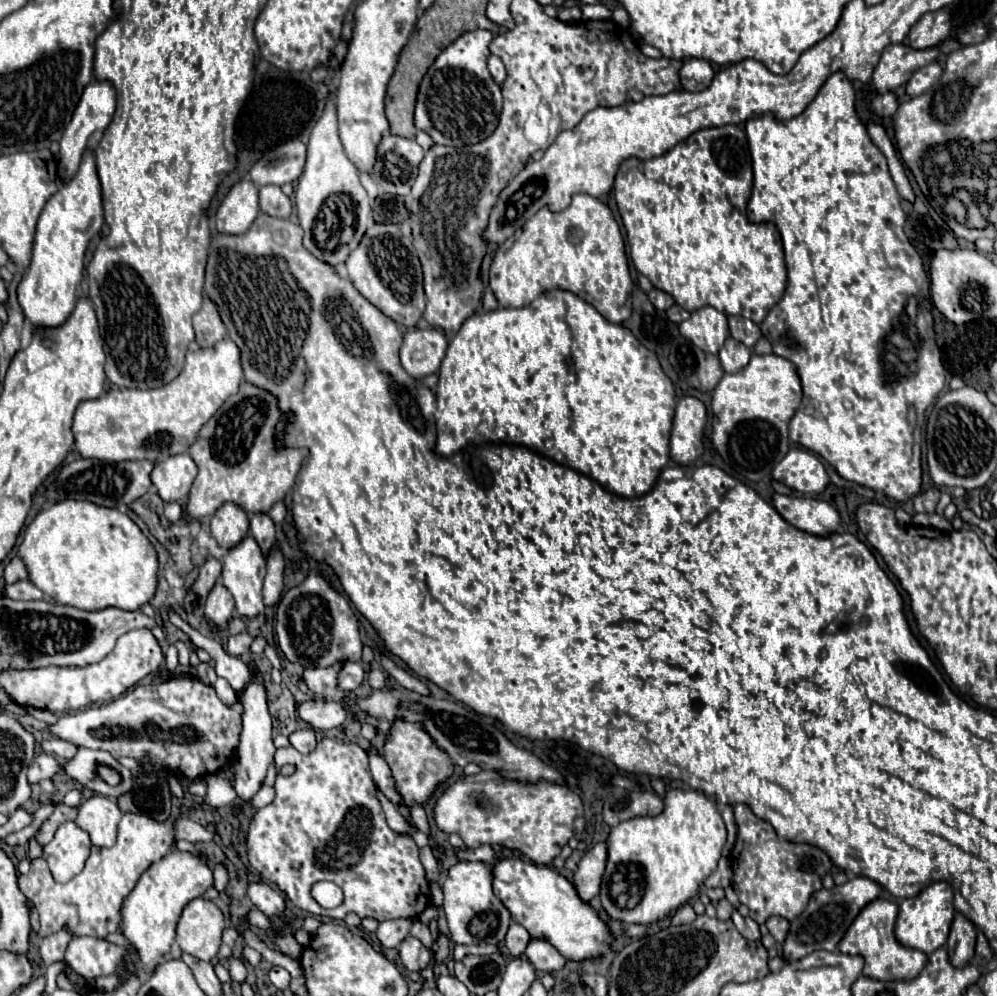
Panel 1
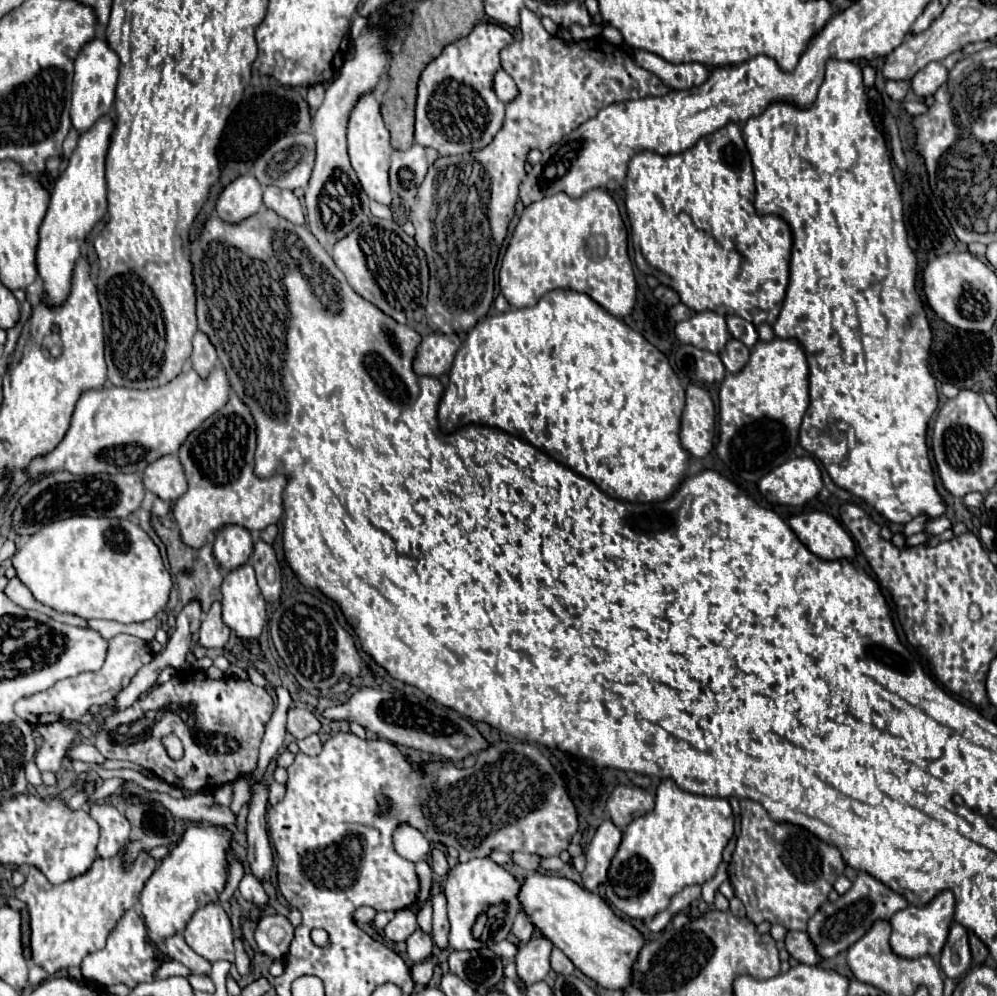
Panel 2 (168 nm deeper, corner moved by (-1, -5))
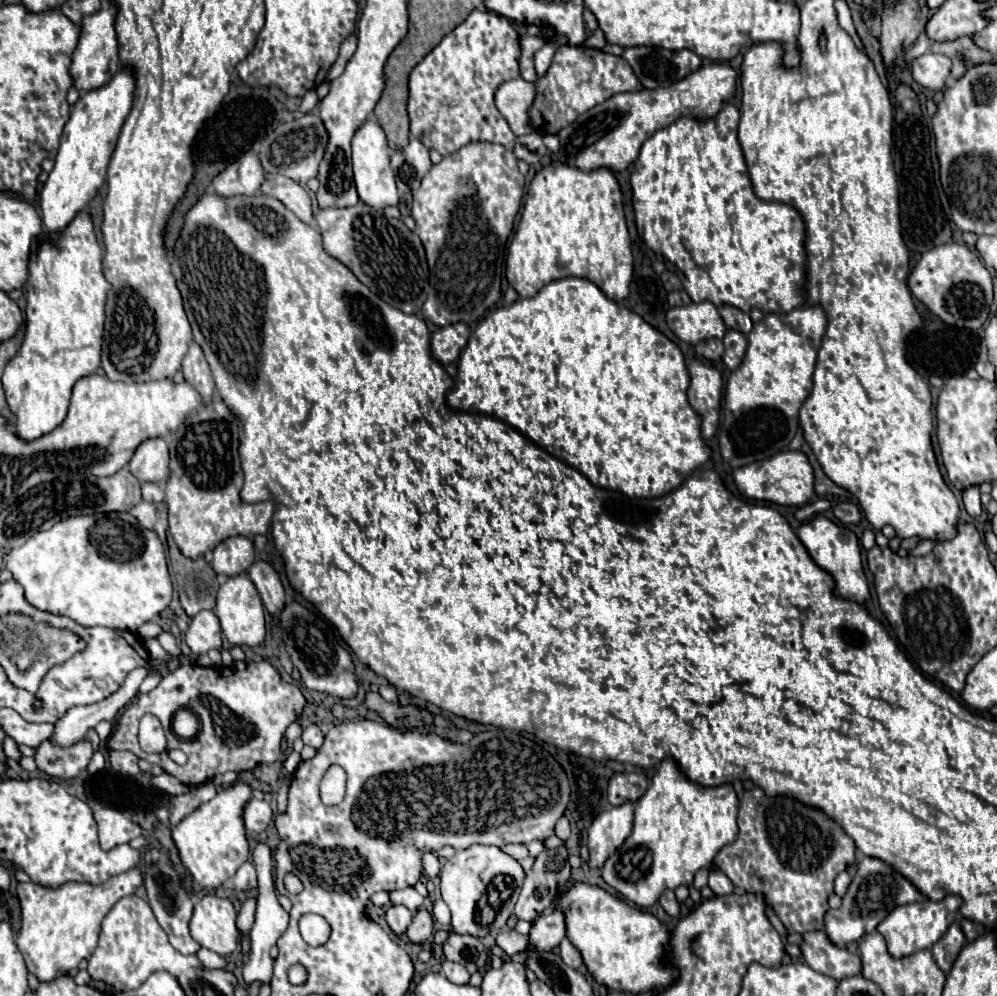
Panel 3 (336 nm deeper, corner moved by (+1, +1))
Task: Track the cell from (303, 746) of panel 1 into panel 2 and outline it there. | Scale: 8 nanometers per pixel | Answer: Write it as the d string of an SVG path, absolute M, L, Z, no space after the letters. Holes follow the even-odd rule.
M309 735L301 741L297 741L297 745L305 755L319 755L321 753L321 739L317 735Z

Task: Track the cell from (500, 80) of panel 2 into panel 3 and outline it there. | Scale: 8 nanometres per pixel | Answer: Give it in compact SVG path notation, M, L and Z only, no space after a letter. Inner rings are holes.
M511 79L497 87L495 103L501 115L507 119L515 135L527 135L533 129L527 123L527 107L533 103L535 85L523 79Z

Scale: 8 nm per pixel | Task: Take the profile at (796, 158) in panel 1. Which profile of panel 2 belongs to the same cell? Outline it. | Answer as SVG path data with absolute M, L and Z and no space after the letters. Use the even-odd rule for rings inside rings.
M829 59L827 61L827 73L821 91L817 93L817 99L811 107L797 107L785 101L771 103L761 115L747 119L743 127L743 141L747 145L747 151L751 155L753 163L753 173L755 173L755 209L759 215L779 215L783 217L791 229L793 229L793 255L791 255L791 273L789 273L789 287L787 295L783 301L783 309L779 313L779 319L773 325L773 331L781 339L797 339L809 359L811 367L811 403L809 409L805 411L803 423L801 423L801 433L799 441L805 451L815 455L827 469L829 477L833 483L855 497L865 499L875 511L879 511L887 521L891 523L909 523L911 519L919 515L927 515L929 519L941 517L947 511L947 503L939 495L935 487L935 477L933 477L933 467L929 461L929 451L927 451L927 423L931 415L938 408L938 390L935 387L935 379L929 373L927 365L927 355L929 355L929 345L931 345L931 329L925 317L925 309L919 301L919 295L915 291L915 275L917 275L917 259L907 245L907 231L903 223L903 203L901 203L901 193L897 189L897 183L893 179L893 169L891 169L891 153L885 141L883 131L875 123L875 105L869 101L865 93L865 83L863 83L863 73L861 65L857 61L839 61L839 59ZM853 427L853 451L849 449L847 443L847 433Z

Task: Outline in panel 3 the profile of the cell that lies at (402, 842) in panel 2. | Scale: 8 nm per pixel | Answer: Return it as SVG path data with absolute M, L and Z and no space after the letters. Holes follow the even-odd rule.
M425 851L423 853L423 873L429 877L429 879L435 879L439 875L439 861L437 861L437 855L431 853L431 851Z

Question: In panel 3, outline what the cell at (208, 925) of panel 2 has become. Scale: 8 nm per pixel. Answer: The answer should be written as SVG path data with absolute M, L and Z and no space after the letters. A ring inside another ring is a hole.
M203 895L197 903L195 903L195 909L193 909L193 917L189 921L189 931L191 931L191 937L205 949L209 951L215 951L217 955L221 957L227 957L231 955L237 945L239 945L239 933L237 933L237 927L235 927L235 909L233 909L233 903L229 899L219 899L217 895Z

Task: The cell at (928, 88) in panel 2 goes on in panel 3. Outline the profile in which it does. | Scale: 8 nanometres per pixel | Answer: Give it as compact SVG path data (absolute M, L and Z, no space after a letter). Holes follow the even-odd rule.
M937 53L921 55L919 59L913 61L913 67L911 67L913 79L921 87L933 89L933 91L941 91L947 85L949 71L951 71L951 61L945 55L937 55Z

